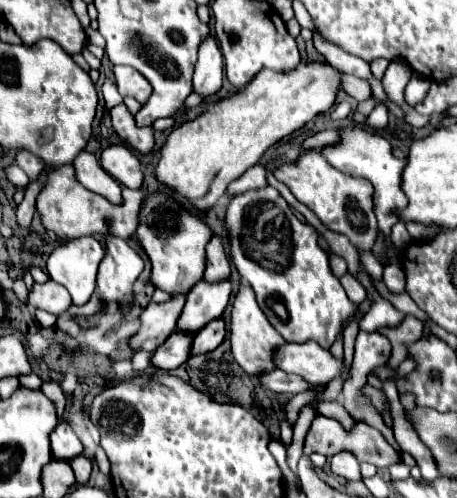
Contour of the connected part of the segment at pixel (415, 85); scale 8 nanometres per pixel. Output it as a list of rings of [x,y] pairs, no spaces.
[[[414,73],[414,77],[410,79],[410,83],[406,85],[406,91],[404,91],[406,103],[408,103],[410,107],[416,107],[416,105],[426,97],[428,89],[430,89],[430,81],[426,81],[426,79],[422,79],[422,77],[418,77],[418,75]]]

